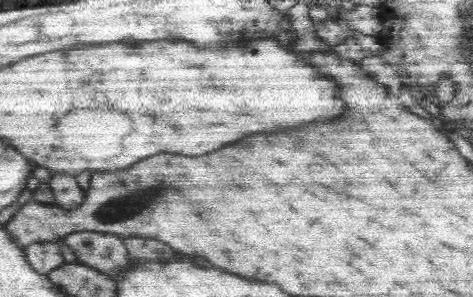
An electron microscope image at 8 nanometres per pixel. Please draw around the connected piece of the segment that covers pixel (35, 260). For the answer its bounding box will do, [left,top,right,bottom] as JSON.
[22,241,64,276]

